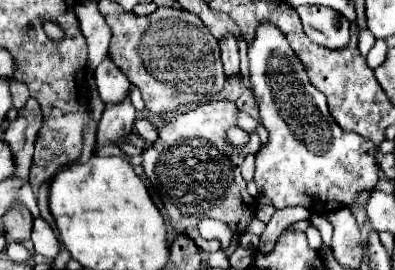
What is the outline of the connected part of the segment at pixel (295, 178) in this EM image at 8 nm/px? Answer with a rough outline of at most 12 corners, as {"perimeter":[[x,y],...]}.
{"perimeter":[[274,23],[248,47],[268,143],[254,183],[326,215],[376,187],[346,133]]}

